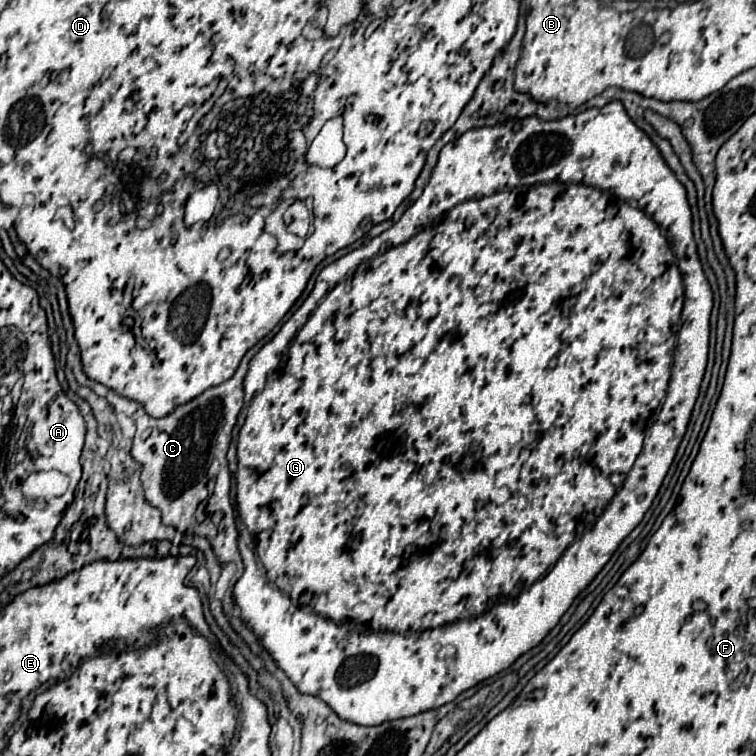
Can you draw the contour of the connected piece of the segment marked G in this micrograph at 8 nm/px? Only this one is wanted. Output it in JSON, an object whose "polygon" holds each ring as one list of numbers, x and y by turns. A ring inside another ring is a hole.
{"polygon":[[612,101,612,103,604,105,602,109,586,109,578,115,566,115,566,117,556,119,556,121,542,121,538,117,510,119,502,125,470,129,462,137,458,137,458,141,450,141,448,145,444,145,440,151,438,163,432,171,432,177,430,177,428,185,424,187,422,197,418,201,414,201,390,229,386,229,378,237,370,239,370,243,364,243,362,247,350,251,348,255,328,263,320,271,312,293,304,299,304,303,298,307,298,311,280,327,280,331,252,357,246,379,244,379,243,407,236,423,236,427,242,425,240,433,238,433,238,449,237,443,230,443,226,456,230,472,236,472,236,487,238,487,236,503,238,503,238,511,240,511,240,519,242,519,241,521,238,518,238,526,244,526,248,529,252,543,254,543,254,549,240,550,247,549,248,545,239,539,240,555,243,554,244,557,244,553,253,553,253,551,254,555,250,555,252,559,243,559,244,564,246,561,244,573,236,581,232,593,234,593,236,605,242,611,242,619,246,621,246,625,250,629,254,629,254,633,258,635,262,645,268,649,268,653,274,657,278,667,294,681,296,689,300,693,320,697,344,721,350,721,356,725,382,725,386,721,412,717,412,715,418,715,418,713,424,713,424,711,430,711,430,709,436,709,436,707,442,707,442,705,454,701,466,689,470,689,470,687,482,683,484,679,508,669,520,655,524,655,526,651,536,647,556,627,560,617,572,605,572,601,590,585,590,581,610,561,610,557,614,555,618,545,642,521,644,513,652,505,652,501,654,501,654,497,656,497,656,493,658,493,658,489,660,489,660,485,662,485,662,481,672,465,676,449,686,433,690,413,694,409,694,403,696,403,696,397,700,391,702,375,706,369,706,357,708,357,710,311,712,311,712,291,710,291,708,279,702,271,702,264,698,259,698,253,696,253,696,241,692,235,692,213,690,213,690,205,686,199,686,189,682,189,682,183,674,177,674,173,666,165,666,161,662,161,662,155,658,153,658,147,650,141,650,137,646,137,646,133,642,133,642,129,638,129,634,125,634,121,630,121,630,117,626,115,620,101],[628,471,630,471,630,493,620,493,618,487,624,483],[464,615,470,617,468,627,454,631,452,625,456,621,460,621,460,617,464,617],[444,645,454,645,456,653,450,657,438,655]]}

